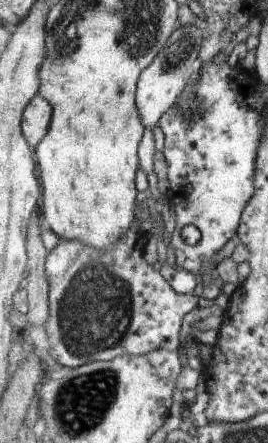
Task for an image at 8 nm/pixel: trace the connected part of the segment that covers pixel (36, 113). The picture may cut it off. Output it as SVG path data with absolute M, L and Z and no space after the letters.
M36 96L30 102L23 115L23 134L33 148L46 137L53 116L51 103L42 97Z

